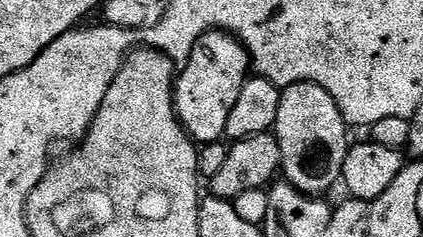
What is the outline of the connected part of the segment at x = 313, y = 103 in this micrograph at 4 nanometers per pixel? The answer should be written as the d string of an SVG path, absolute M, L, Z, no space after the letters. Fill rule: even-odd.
M309 81L287 86L280 94L278 119L274 130L274 136L280 148L283 180L293 185L298 191L309 195L324 195L327 189L332 189L335 185L339 186L344 175L346 155L350 148L348 133L350 133L350 126L344 122L344 117L338 111L334 99L330 99L326 90Z

